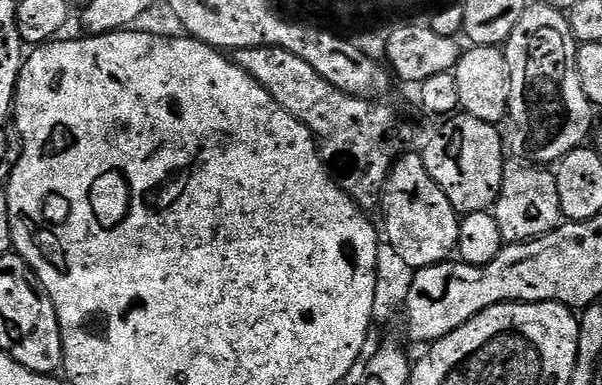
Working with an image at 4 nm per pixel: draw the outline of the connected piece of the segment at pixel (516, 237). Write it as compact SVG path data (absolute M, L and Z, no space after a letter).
M510 161L502 168L502 184L492 214L500 225L500 233L506 243L526 243L529 239L540 239L562 226L564 216L560 209L560 193L554 180L555 172L542 165L527 165L522 161Z

